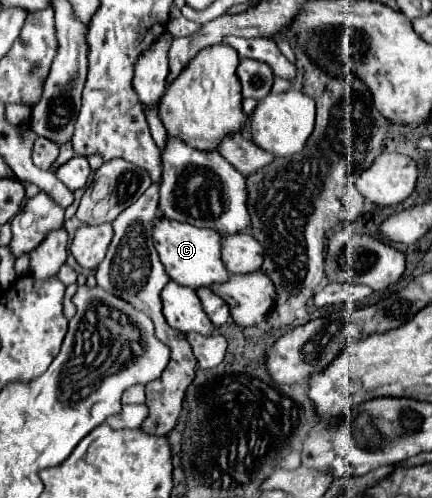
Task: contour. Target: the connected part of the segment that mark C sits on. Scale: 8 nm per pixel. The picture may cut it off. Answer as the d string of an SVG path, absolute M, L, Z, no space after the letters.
M159 218L153 230L155 248L171 280L191 288L203 288L211 284L223 284L229 280L229 272L221 260L221 236L215 230L195 228L169 218Z

